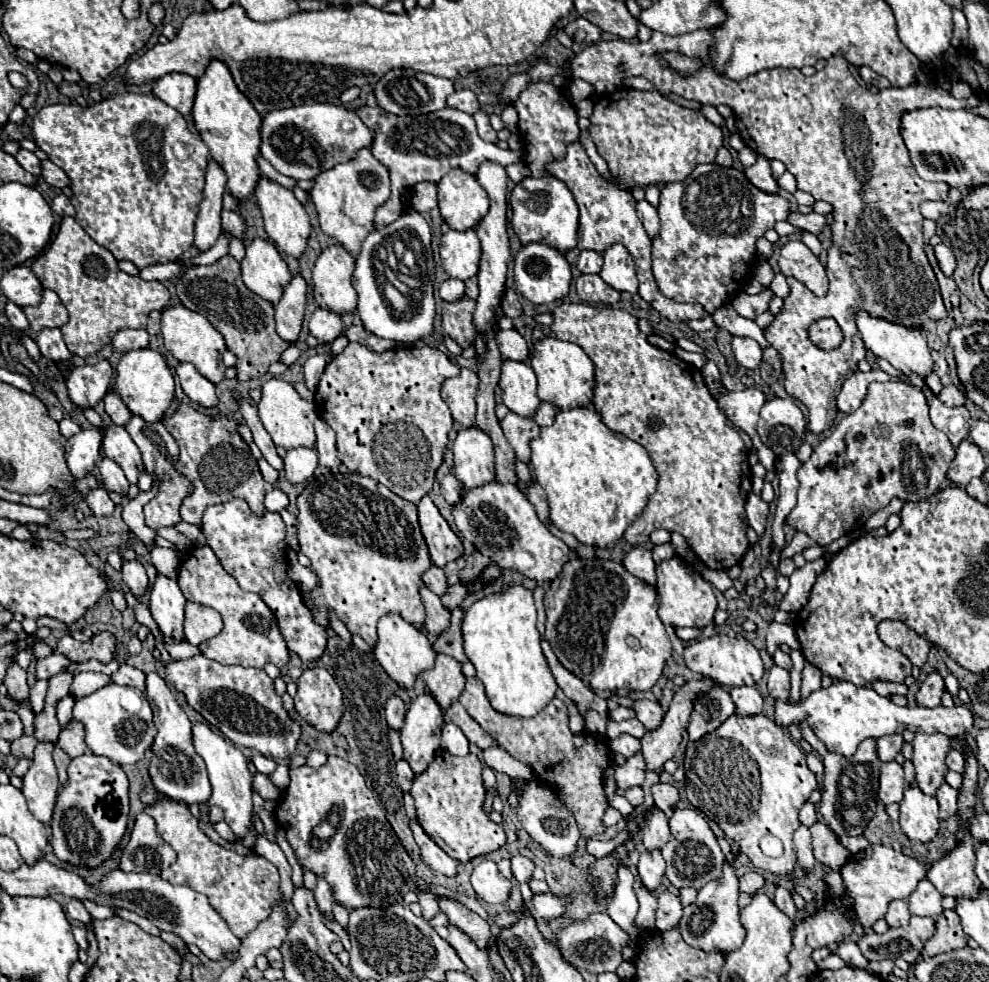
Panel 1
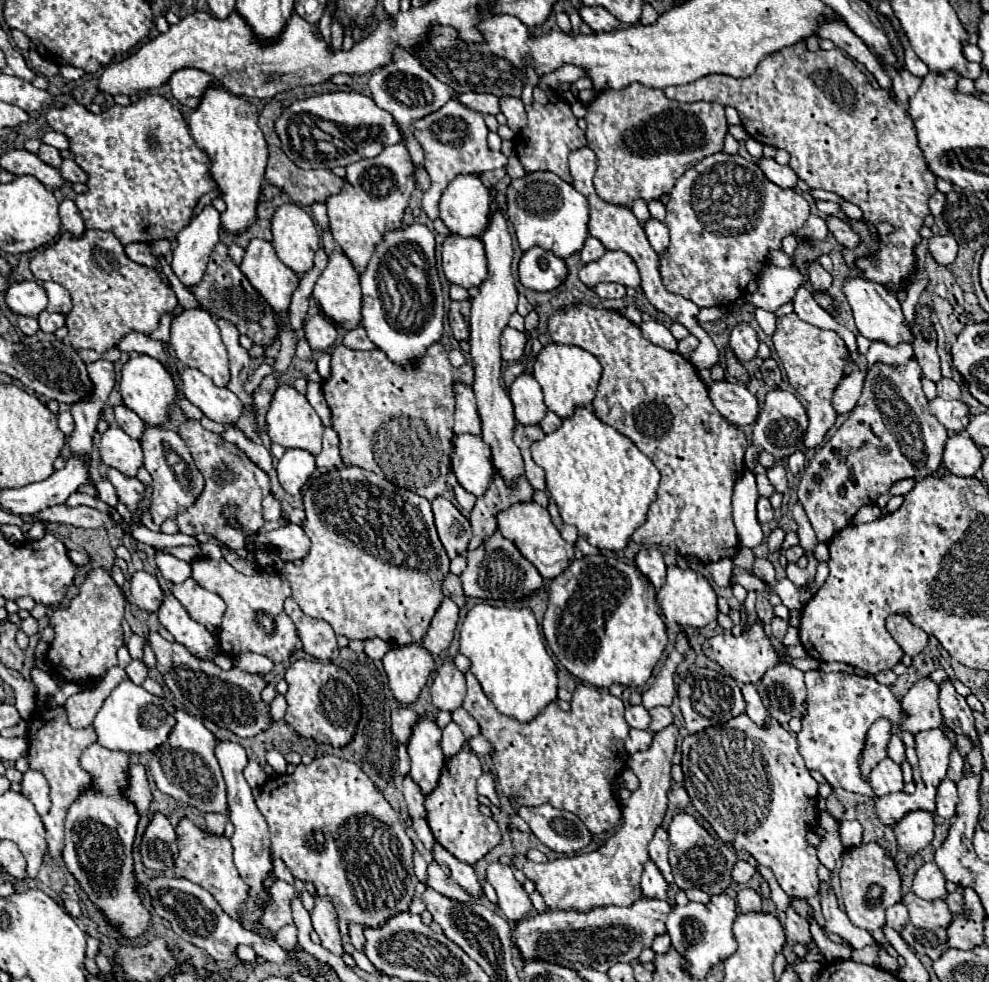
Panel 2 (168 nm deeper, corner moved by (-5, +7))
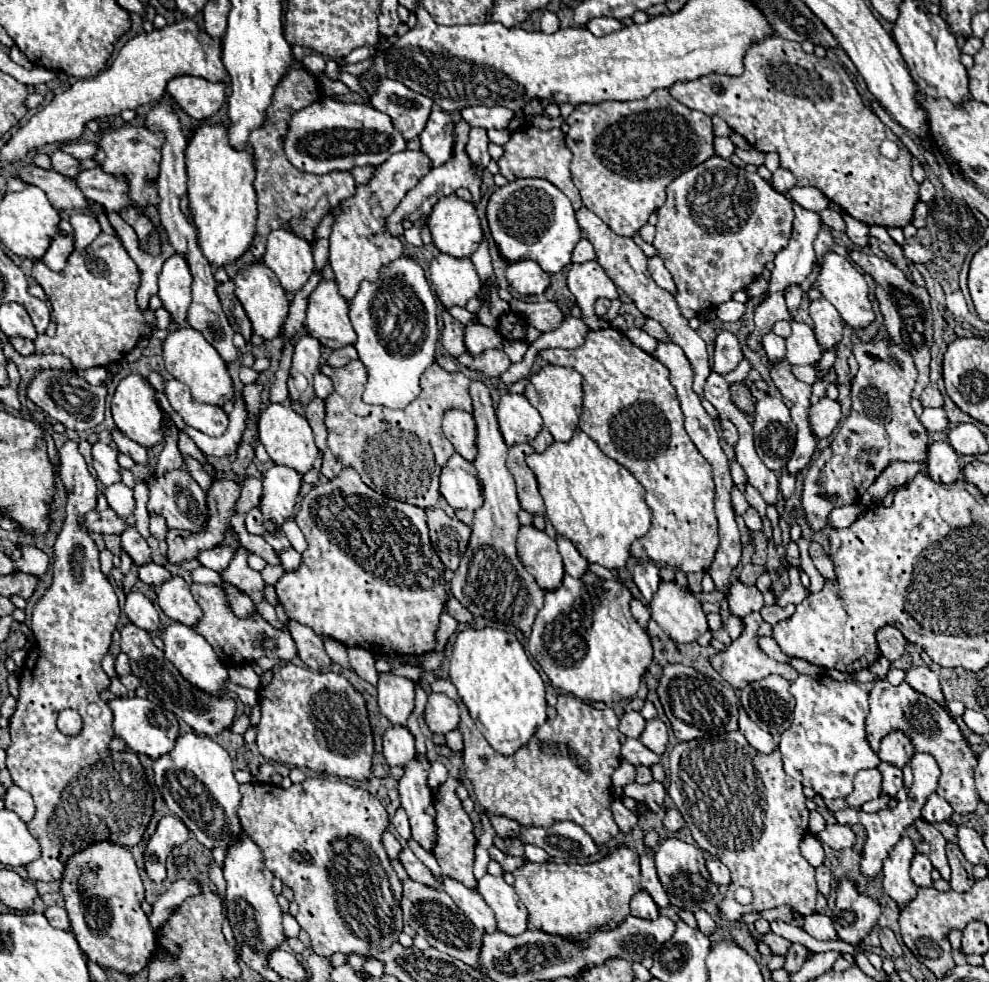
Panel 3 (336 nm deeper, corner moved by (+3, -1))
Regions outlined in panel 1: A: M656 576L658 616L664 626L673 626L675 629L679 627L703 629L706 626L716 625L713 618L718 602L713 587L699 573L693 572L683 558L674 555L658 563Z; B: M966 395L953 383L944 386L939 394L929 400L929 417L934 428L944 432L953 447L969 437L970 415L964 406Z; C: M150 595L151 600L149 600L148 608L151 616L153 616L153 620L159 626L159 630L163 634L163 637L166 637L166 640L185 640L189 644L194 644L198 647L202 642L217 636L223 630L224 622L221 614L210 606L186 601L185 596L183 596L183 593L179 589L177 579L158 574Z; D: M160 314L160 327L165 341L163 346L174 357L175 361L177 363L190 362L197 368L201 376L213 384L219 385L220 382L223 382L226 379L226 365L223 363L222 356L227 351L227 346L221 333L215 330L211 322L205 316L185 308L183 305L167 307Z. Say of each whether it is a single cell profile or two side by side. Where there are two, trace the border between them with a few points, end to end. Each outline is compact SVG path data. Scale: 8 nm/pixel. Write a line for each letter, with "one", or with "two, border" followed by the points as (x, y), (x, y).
A: one
B: two, border (936, 397), (949, 406), (963, 405)
C: two, border (186, 601), (183, 609), (183, 637), (185, 639)
D: one

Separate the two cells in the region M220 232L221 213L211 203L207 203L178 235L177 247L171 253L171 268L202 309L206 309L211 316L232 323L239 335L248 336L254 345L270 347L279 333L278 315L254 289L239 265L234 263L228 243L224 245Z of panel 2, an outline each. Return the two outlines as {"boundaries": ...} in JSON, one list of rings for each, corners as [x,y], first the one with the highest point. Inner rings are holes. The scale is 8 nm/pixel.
{"boundaries":[[[[207,203],[178,235],[171,268],[186,288],[197,285],[204,276],[210,255],[221,240],[220,232],[221,213]]],[[[220,240],[211,253],[204,276],[197,285],[189,288],[189,292],[198,301],[202,309],[206,309],[211,316],[224,319],[236,327],[239,335],[246,335],[254,345],[262,348],[270,347],[279,333],[278,315],[272,310],[270,304],[258,294],[248,281],[246,275],[232,260],[228,243]]]]}

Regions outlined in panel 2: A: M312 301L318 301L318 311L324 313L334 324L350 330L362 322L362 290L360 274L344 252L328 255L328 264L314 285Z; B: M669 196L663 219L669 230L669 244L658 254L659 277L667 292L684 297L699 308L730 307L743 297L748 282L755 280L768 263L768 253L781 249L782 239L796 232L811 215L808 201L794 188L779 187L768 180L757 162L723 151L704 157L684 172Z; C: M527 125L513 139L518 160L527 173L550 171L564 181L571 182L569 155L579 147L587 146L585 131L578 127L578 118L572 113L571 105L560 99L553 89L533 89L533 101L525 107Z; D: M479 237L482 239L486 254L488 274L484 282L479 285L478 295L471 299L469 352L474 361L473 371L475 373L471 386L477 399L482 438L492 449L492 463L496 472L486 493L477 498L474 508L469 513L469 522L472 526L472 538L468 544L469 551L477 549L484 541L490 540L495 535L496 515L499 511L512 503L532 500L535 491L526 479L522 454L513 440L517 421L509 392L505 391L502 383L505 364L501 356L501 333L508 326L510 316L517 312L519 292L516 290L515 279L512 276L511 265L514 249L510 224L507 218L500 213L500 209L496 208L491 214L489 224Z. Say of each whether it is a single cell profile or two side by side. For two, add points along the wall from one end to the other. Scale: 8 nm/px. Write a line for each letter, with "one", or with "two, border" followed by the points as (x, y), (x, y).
A: one
B: one
C: one
D: two, border (496, 471), (507, 481), (510, 481), (519, 474), (524, 474)

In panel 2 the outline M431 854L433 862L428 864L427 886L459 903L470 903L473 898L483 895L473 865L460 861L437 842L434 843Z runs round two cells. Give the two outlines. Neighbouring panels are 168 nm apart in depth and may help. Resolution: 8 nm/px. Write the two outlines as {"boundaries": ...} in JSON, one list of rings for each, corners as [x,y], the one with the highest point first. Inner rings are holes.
{"boundaries":[[[[434,843],[431,851],[433,862],[436,862],[442,872],[458,883],[462,889],[470,893],[473,898],[483,895],[483,888],[478,881],[477,874],[473,865],[468,865],[454,857],[440,843]]],[[[436,862],[428,864],[428,882],[427,886],[436,890],[436,892],[441,893],[442,896],[448,897],[451,901],[456,901],[459,903],[470,903],[473,902],[473,897],[470,893],[462,889],[458,883],[442,872],[440,866]]]]}

